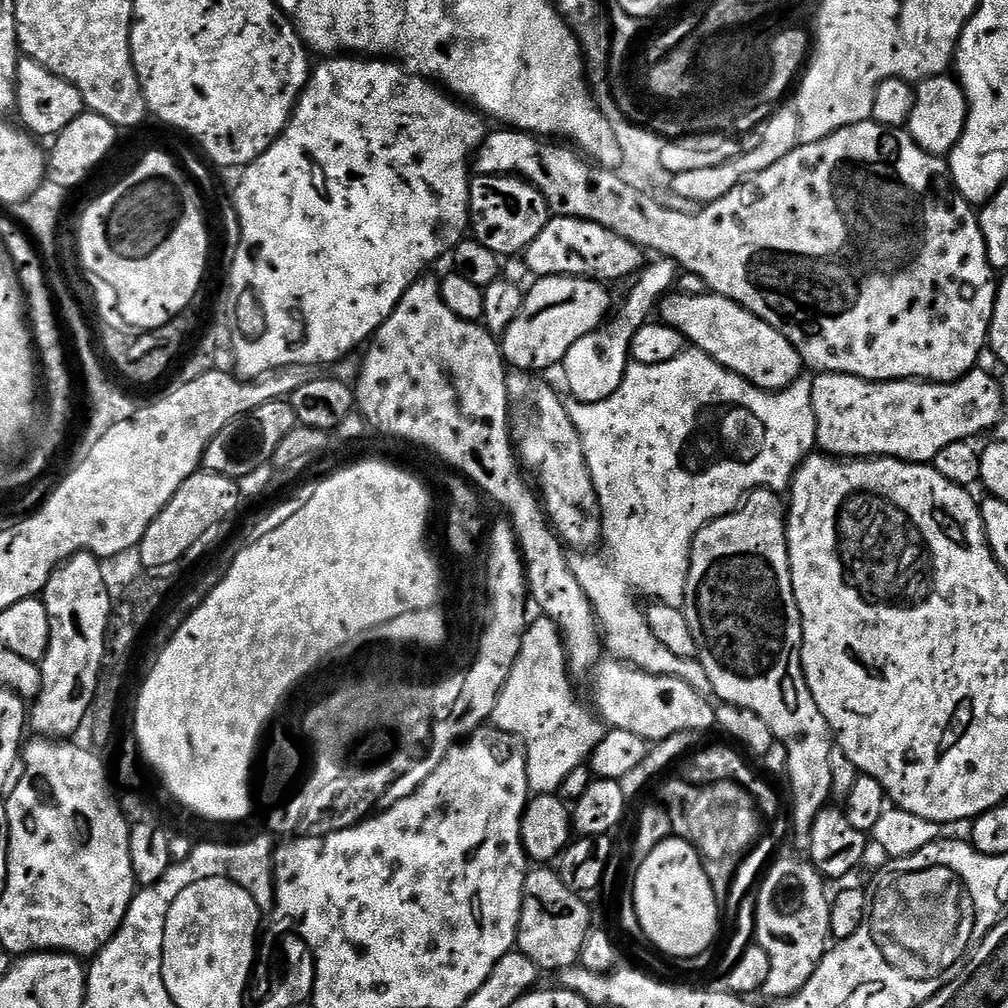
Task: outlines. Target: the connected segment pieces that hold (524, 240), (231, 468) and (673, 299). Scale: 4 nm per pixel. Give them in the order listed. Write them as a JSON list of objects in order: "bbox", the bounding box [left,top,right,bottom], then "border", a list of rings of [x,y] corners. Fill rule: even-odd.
[{"bbox":[470,176,550,258],"border":[[[477,176],[470,180],[470,232],[475,240],[482,242],[486,250],[494,250],[494,254],[501,258],[516,258],[527,250],[530,242],[542,234],[548,225],[550,213],[546,198],[533,184],[527,184],[519,176]]]},{"bbox":[203,400,297,478],"border":[[[271,400],[244,416],[235,416],[229,424],[222,426],[222,430],[218,430],[218,434],[214,434],[210,446],[206,446],[203,471],[233,478],[250,474],[250,470],[258,470],[258,466],[269,463],[282,438],[297,427],[296,415],[288,400]]]},{"bbox":[658,294,802,392],"border":[[[668,294],[660,301],[658,312],[664,315],[663,323],[677,328],[693,349],[705,352],[729,372],[736,372],[768,392],[790,387],[802,374],[802,361],[795,346],[774,326],[730,298]]]}]

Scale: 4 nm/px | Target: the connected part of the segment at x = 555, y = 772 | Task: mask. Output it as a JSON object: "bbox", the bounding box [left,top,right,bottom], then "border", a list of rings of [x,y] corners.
{"bbox":[490,619,606,794],"border":[[[533,619],[524,631],[522,650],[514,662],[514,670],[510,670],[510,678],[506,678],[506,686],[502,686],[490,720],[500,731],[508,732],[520,741],[524,756],[528,759],[529,789],[536,794],[556,794],[574,770],[589,763],[598,742],[602,742],[606,725],[587,703],[584,705],[576,697],[576,692],[572,689],[574,680],[568,671],[568,657],[564,651],[564,637],[560,629],[553,620],[539,619]]]}

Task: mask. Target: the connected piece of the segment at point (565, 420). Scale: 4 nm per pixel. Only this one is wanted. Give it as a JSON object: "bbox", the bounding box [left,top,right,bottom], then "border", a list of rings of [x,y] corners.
{"bbox":[508,371,602,549],"border":[[[509,371],[508,394],[513,401],[525,400],[529,404],[524,433],[518,436],[518,456],[523,467],[536,475],[538,495],[548,513],[549,524],[569,549],[595,549],[592,547],[602,540],[600,503],[596,500],[594,482],[586,466],[580,436],[568,413],[568,404],[560,401],[559,394],[544,378],[531,372]]]}

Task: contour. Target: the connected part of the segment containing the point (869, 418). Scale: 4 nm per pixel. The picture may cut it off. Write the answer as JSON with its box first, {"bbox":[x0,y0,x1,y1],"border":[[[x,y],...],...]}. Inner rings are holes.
{"bbox":[812,370,1006,464],"border":[[[973,370],[967,372],[961,380],[953,380],[950,384],[934,384],[917,380],[885,380],[877,382],[875,380],[863,380],[857,376],[847,376],[837,372],[820,372],[812,381],[812,401],[814,402],[814,418],[816,419],[816,443],[821,453],[837,458],[891,458],[893,460],[906,460],[909,464],[926,464],[935,461],[938,450],[943,450],[945,446],[950,446],[950,442],[959,440],[971,441],[972,436],[980,436],[983,432],[991,433],[995,429],[997,422],[1006,414],[1004,408],[1004,392],[1000,389],[1000,384],[988,372]]]}

